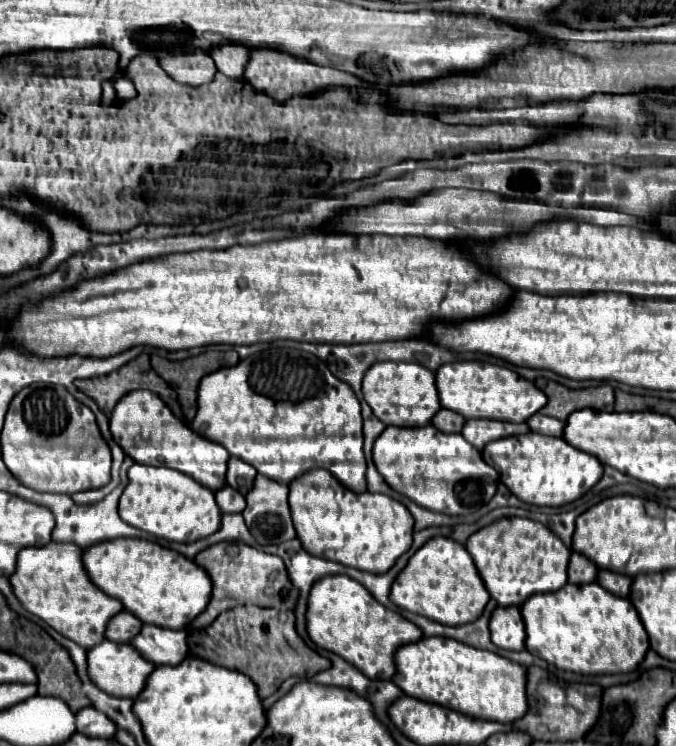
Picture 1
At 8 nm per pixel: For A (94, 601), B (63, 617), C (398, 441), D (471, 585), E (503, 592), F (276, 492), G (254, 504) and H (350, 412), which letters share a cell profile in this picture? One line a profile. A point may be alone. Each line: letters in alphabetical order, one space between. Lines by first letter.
A B
C
D
E
F G
H

